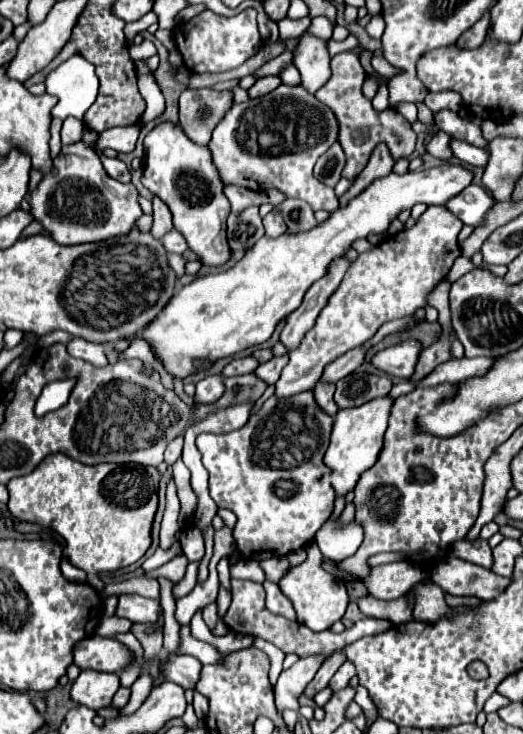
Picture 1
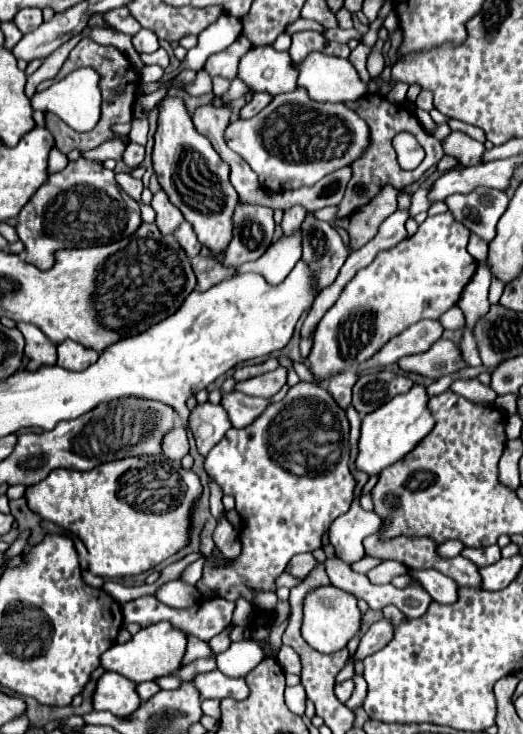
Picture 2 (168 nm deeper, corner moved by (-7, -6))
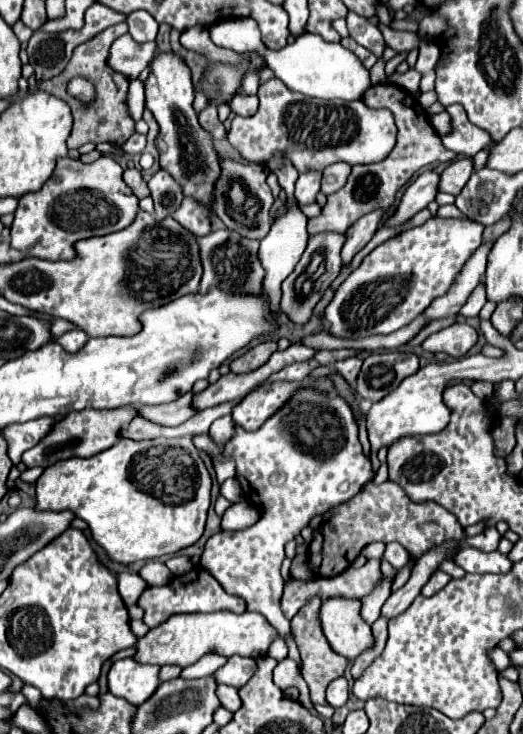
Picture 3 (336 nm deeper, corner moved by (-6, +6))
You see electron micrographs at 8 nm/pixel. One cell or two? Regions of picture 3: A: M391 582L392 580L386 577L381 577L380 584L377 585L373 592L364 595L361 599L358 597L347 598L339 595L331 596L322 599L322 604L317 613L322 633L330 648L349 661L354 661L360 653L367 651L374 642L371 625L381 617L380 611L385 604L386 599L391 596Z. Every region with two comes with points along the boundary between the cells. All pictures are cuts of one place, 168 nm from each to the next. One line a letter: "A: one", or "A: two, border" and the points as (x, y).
A: two, border (360, 599), (361, 617), (370, 625)

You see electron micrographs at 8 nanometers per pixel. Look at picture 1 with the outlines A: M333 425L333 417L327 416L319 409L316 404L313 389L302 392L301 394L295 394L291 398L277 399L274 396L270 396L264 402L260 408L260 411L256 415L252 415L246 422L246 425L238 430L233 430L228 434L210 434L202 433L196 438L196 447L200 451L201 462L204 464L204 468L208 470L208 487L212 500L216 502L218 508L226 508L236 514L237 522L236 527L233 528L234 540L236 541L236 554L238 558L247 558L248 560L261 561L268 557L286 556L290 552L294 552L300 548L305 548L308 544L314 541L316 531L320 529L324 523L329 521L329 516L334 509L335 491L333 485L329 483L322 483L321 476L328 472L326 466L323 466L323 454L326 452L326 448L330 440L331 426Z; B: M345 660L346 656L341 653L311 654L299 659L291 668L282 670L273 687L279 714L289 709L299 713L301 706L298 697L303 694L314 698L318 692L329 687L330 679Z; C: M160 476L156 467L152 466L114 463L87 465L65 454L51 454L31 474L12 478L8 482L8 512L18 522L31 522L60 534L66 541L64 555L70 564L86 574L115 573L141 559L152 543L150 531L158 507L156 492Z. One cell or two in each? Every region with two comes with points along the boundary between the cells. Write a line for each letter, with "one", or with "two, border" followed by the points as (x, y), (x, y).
A: one
B: two, border (331, 656), (317, 669), (313, 678), (305, 686), (303, 693)
C: one

